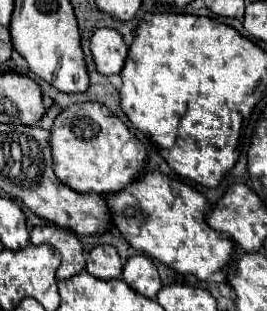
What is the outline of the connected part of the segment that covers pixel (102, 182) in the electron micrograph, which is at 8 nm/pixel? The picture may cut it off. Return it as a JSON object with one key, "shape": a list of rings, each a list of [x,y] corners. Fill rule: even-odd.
{"shape":[[[72,104],[58,114],[50,130],[54,174],[76,192],[108,194],[134,182],[146,164],[144,144],[104,104]]]}

